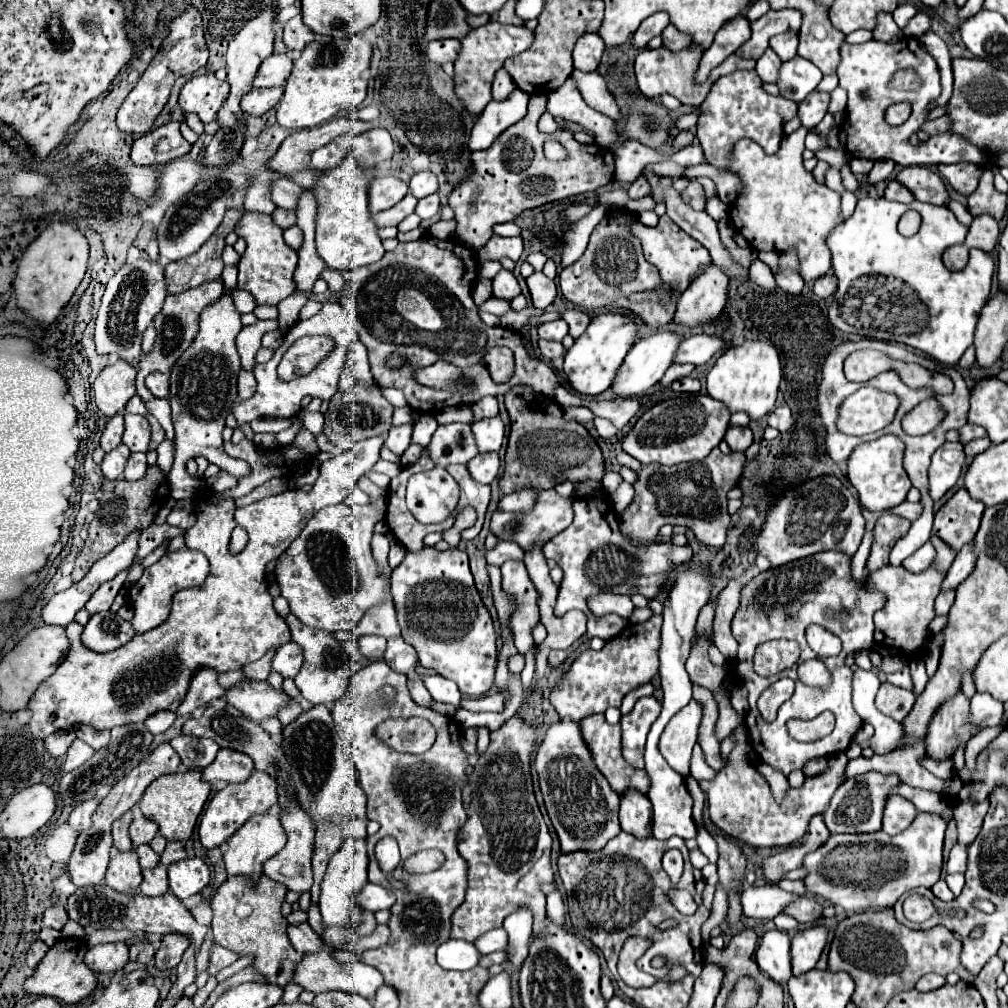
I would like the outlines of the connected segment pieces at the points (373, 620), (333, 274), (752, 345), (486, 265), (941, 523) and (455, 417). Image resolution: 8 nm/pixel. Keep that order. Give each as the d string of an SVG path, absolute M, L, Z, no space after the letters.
M391 598L381 600L377 606L373 606L373 610L369 610L351 632L335 632L333 636L341 642L347 642L347 640L359 638L363 634L379 634L385 638L399 636L399 626L397 626L395 608L393 608Z
M325 268L325 270L321 272L321 278L329 284L329 290L331 290L331 292L339 292L339 290L343 288L343 276L341 276L341 272L337 272L337 270Z
M745 340L739 346L729 346L707 374L707 392L721 400L731 412L747 412L753 420L769 414L775 408L775 398L781 382L781 360L777 348L769 340Z
M487 260L487 262L481 262L481 264L479 264L479 276L491 280L491 278L495 278L495 274L497 274L501 268L503 268L501 262L489 262L489 260Z
M961 488L935 514L933 534L943 538L951 548L959 552L975 538L983 510L985 504L977 502L971 498L971 494L967 494L965 488Z
M451 406L451 408L443 408L435 420L437 424L447 424L447 422L471 422L473 418L473 412L471 412L471 406Z

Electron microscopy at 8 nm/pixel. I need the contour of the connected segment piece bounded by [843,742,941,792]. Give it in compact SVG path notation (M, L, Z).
M915 742L913 746L905 746L901 750L893 750L887 756L873 756L873 758L853 758L847 762L843 780L863 774L867 770L877 770L877 772L893 772L899 774L901 780L909 786L915 788L925 788L925 790L933 790L937 792L937 786L941 784L941 780L933 774L929 774L929 770L925 770L921 766L921 758L925 756L925 750L919 748L919 742Z

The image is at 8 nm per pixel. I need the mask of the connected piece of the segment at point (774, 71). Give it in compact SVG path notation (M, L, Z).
M767 48L767 52L757 60L757 66L755 66L755 70L757 70L762 82L769 84L777 84L779 68L781 68L781 60L771 48Z

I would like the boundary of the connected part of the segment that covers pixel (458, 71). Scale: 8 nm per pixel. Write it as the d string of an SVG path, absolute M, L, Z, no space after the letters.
M487 22L481 28L473 28L461 40L461 54L455 60L455 94L467 106L467 110L475 116L483 112L483 108L491 100L491 82L495 72L503 66L503 62L523 50L527 50L535 40L535 32L525 26L511 26L501 22Z

